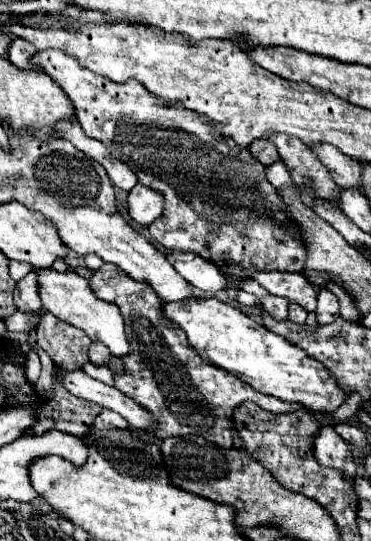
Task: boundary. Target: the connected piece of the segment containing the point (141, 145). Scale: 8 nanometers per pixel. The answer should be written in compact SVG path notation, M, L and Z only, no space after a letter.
M60 50L36 52L32 56L32 64L40 66L42 72L46 72L68 94L86 136L106 144L110 154L126 162L142 184L166 196L164 214L148 226L148 232L156 242L168 250L200 254L220 266L222 274L236 278L250 278L254 270L304 270L308 254L300 236L300 226L292 216L288 216L280 192L268 182L266 166L254 158L248 148L240 148L232 138L224 138L218 124L204 120L184 106L162 102L136 80L116 84L102 78Z

